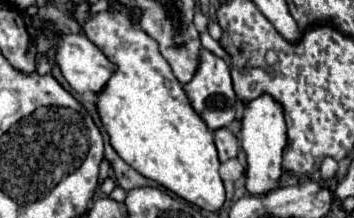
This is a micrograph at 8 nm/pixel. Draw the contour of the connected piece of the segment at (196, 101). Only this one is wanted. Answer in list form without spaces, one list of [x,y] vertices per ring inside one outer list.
[[[206,48],[200,50],[198,68],[196,68],[192,80],[188,84],[184,84],[182,88],[184,88],[192,108],[208,124],[210,130],[230,126],[238,118],[238,98],[236,98],[234,88],[230,84],[230,68],[222,58],[214,56],[210,50],[206,50]]]

